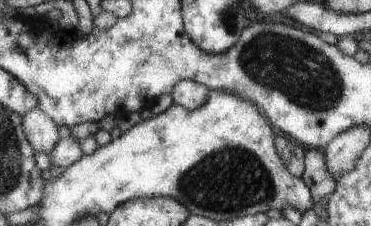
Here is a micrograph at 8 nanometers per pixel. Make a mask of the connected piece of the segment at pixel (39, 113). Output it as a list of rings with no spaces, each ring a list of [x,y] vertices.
[[[39,106],[23,118],[23,125],[28,140],[36,151],[50,154],[61,139],[59,124]]]

